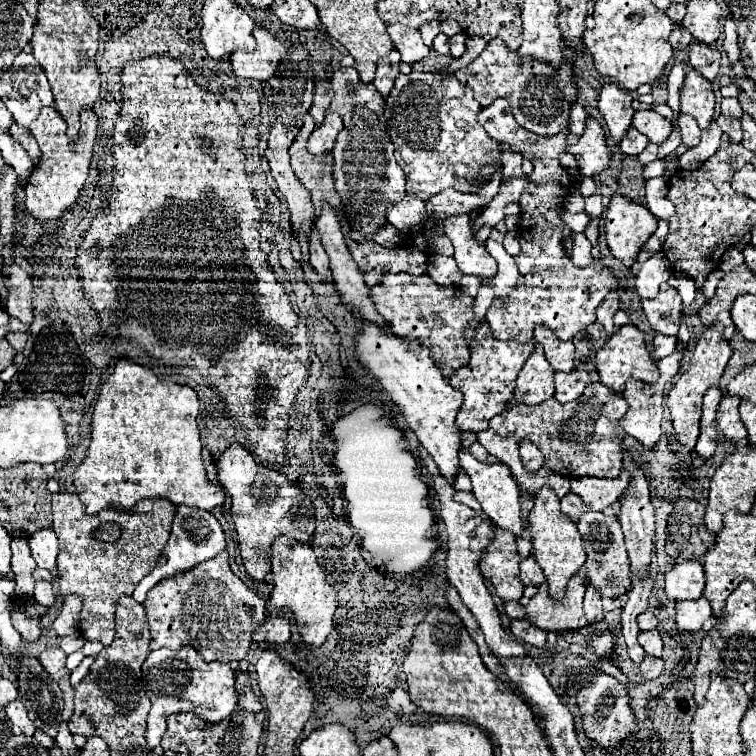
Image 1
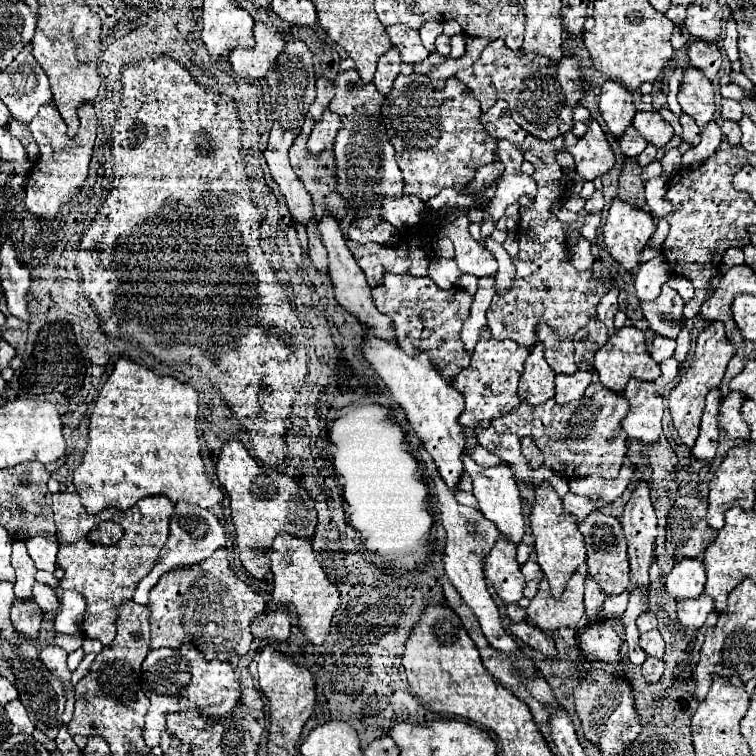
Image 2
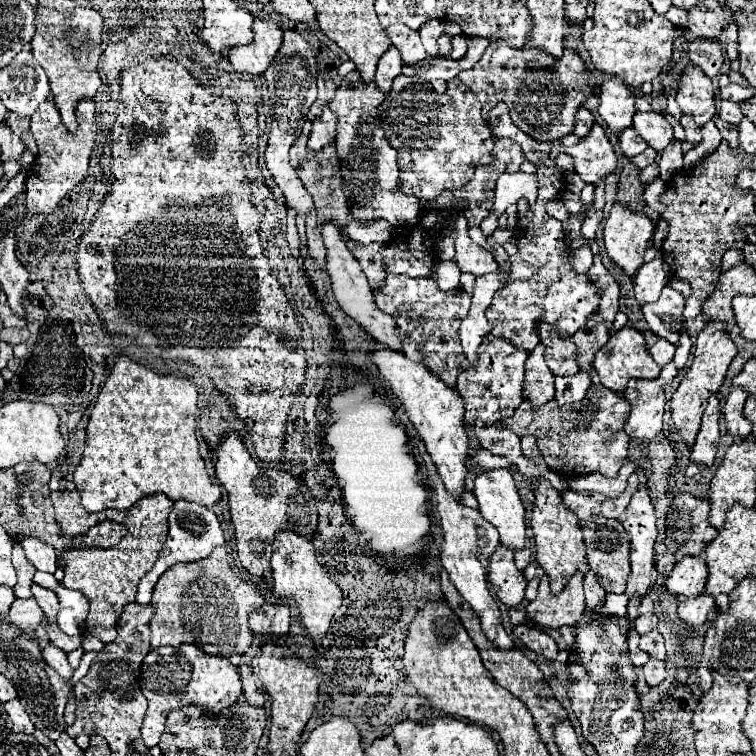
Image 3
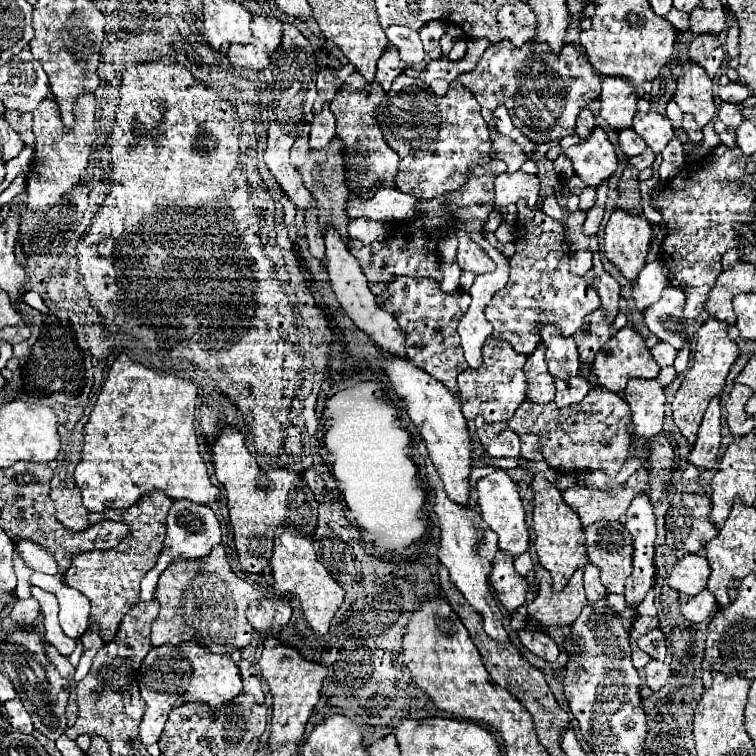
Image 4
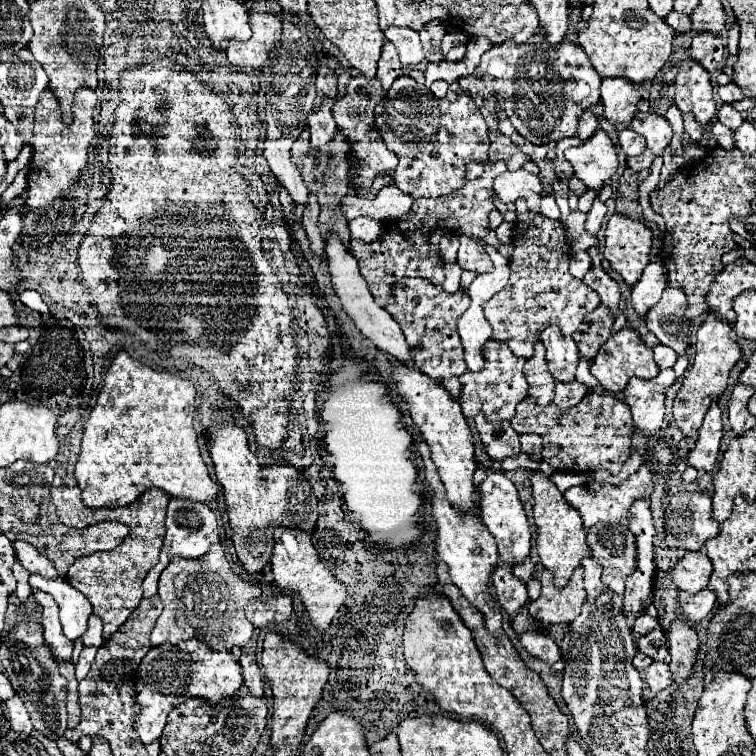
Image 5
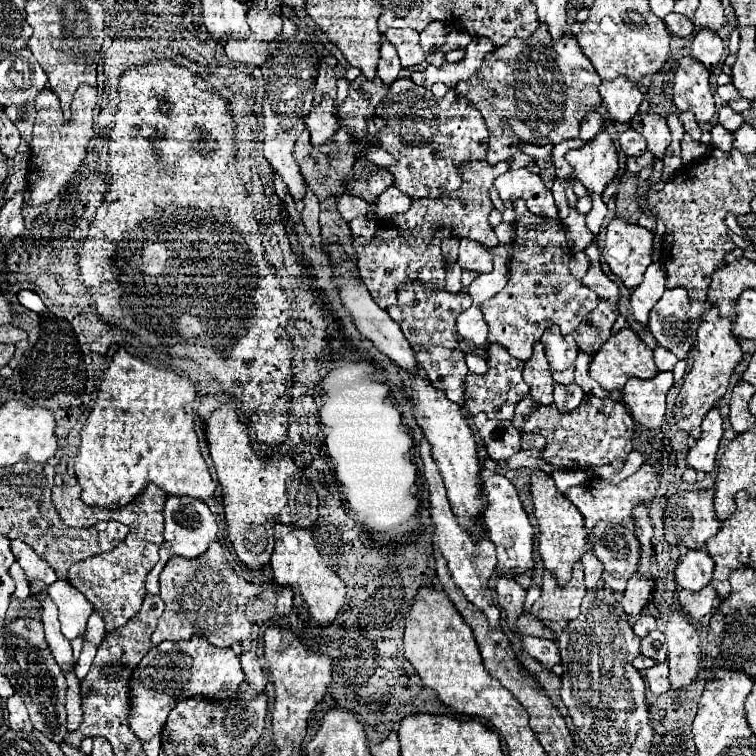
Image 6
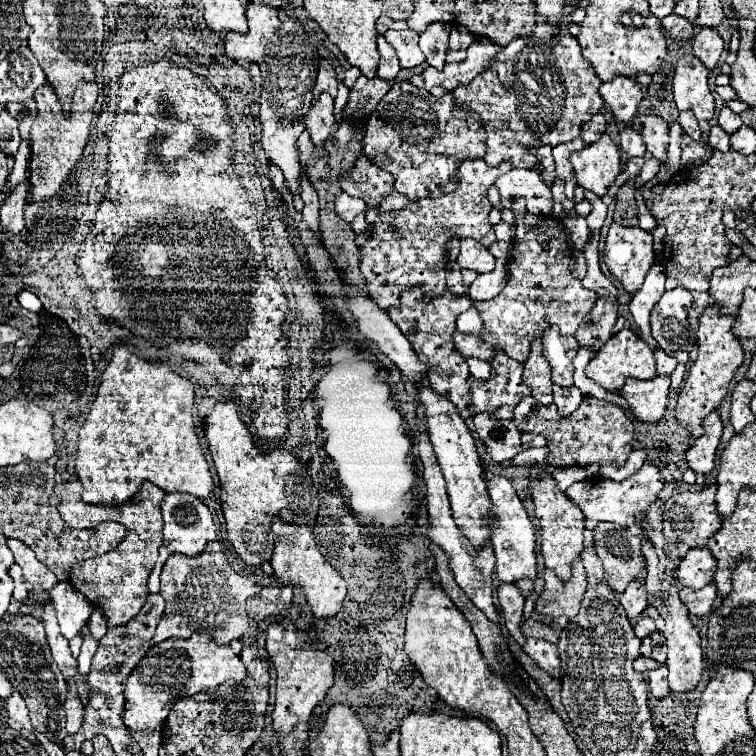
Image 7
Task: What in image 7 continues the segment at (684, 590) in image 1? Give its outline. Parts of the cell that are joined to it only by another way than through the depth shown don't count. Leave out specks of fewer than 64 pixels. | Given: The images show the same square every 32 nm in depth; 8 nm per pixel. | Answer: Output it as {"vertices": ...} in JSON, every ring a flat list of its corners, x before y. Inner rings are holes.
{"vertices":[[694,548,694,550,688,550,688,554,680,560,676,568,676,578,680,586,700,590,708,582,712,582,714,568,716,568,716,560,710,554,710,550]]}

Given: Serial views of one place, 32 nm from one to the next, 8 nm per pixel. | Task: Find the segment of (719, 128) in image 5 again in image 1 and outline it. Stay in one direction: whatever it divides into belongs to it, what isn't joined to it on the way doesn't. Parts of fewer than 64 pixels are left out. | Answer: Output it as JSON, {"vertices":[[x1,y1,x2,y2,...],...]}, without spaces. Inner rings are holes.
{"vertices":[[720,114,720,116,716,118,716,122,718,122,718,126,720,126,728,136,730,136,732,142,740,142,740,140,742,140,742,126,740,126,740,118]]}

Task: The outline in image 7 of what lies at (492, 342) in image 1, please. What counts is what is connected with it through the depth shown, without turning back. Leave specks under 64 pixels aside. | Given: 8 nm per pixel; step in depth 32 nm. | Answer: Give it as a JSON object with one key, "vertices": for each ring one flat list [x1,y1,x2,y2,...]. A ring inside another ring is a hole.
{"vertices":[[496,350,496,356,490,360,492,372,488,380,468,378,470,382,470,410,472,414,488,412,492,418,512,418,516,404,531,394,531,390,522,382,522,362,512,360,506,352]]}

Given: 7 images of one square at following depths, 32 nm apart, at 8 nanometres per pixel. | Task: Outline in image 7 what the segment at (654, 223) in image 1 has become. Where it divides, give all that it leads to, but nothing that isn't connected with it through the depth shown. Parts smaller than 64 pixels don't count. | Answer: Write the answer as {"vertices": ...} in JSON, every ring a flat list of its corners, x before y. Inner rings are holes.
{"vertices":[[612,222,602,256,610,274,616,276,630,294,634,294,642,286,648,268,654,264,652,234,642,228]]}

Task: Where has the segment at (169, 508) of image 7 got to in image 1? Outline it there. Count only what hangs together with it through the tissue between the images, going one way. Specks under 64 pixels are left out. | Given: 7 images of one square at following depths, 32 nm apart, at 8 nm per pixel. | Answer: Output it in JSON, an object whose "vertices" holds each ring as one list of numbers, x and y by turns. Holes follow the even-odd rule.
{"vertices":[[178,506,174,522,172,522,172,534,168,538,168,544,164,546,156,568,138,582,132,598,142,604,146,600,146,592,152,586,156,586,160,580,170,578,170,576,178,576,180,572,188,572,194,566,198,566,198,564,214,558,216,554,220,554,220,550,224,550,224,548,226,548,226,542,224,542,222,526,210,512,198,510,198,508,188,508,188,506]]}

